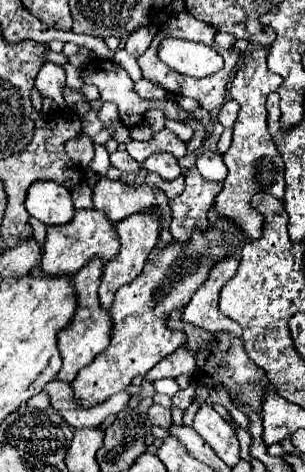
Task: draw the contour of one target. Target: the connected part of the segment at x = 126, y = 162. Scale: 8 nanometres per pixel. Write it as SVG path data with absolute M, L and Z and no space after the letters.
M114 151L110 155L110 163L112 163L112 167L116 167L122 173L138 173L140 171L140 163L136 163L126 151Z

